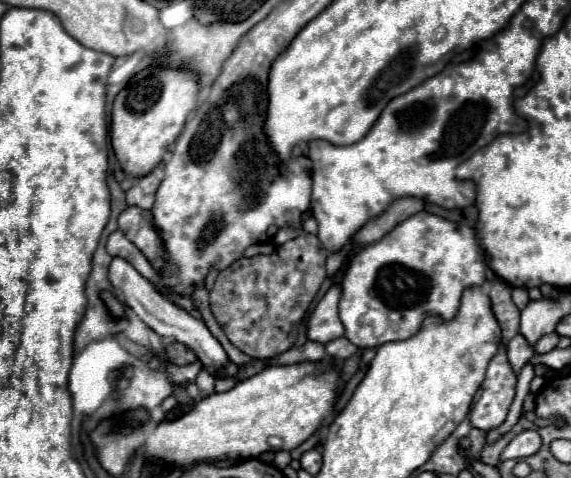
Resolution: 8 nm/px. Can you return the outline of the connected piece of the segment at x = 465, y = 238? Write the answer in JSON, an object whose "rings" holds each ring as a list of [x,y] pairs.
{"rings":[[[425,211],[415,213],[399,223],[399,227],[387,233],[379,243],[365,247],[351,259],[341,281],[339,299],[339,319],[345,327],[345,337],[361,349],[373,349],[383,343],[407,339],[407,335],[413,335],[419,329],[419,323],[427,313],[439,315],[441,319],[453,319],[459,309],[463,289],[483,285],[485,271],[487,267],[471,227],[429,215]]]}

